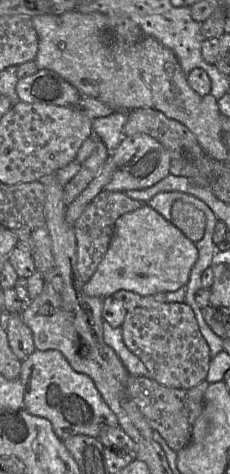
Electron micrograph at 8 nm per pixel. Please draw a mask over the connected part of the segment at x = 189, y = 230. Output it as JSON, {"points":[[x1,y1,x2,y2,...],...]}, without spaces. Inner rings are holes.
{"points":[[176,200,171,207,170,222,193,242,200,241,204,236,206,217,190,203]]}

